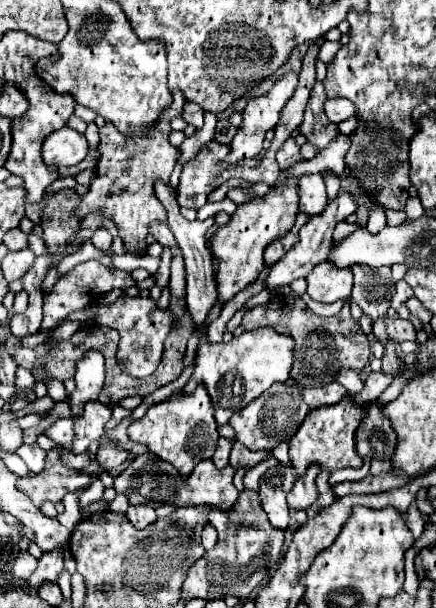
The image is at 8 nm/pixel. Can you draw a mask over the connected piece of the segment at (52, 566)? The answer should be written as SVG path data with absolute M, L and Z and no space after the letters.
M67 544L65 546L57 546L53 552L47 552L47 554L43 554L41 558L39 558L39 564L37 564L37 570L29 576L29 586L33 586L33 588L37 588L39 584L43 584L43 582L55 582L57 580L57 576L59 576L59 572L63 570L63 562L65 562L65 558L63 558L63 554L61 554L61 550L65 550L67 548Z

